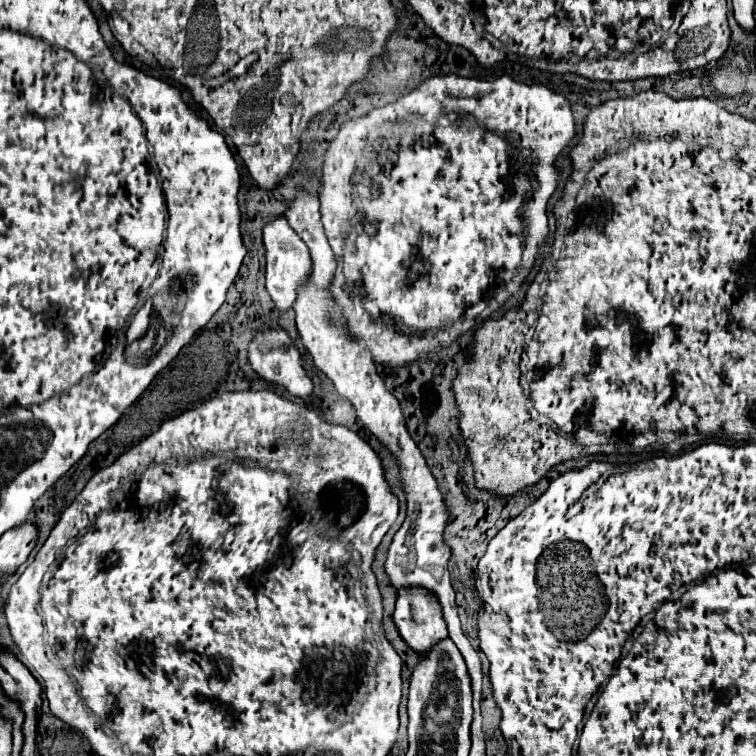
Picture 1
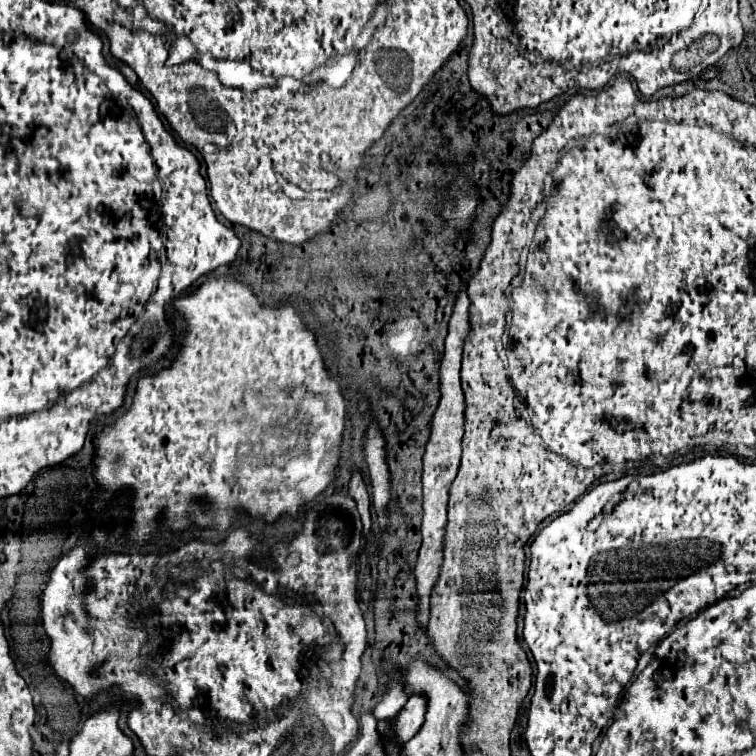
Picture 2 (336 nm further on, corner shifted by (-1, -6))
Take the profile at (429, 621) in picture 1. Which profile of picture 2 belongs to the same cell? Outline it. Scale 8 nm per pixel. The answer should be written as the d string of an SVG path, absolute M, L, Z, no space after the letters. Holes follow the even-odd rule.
M416 695L410 697L402 709L402 713L398 713L398 717L390 719L390 721L378 721L378 735L382 739L382 745L386 743L386 729L392 729L390 737L394 737L394 741L398 741L400 745L406 743L408 739L412 739L418 729L424 723L424 713L426 713L426 699Z

